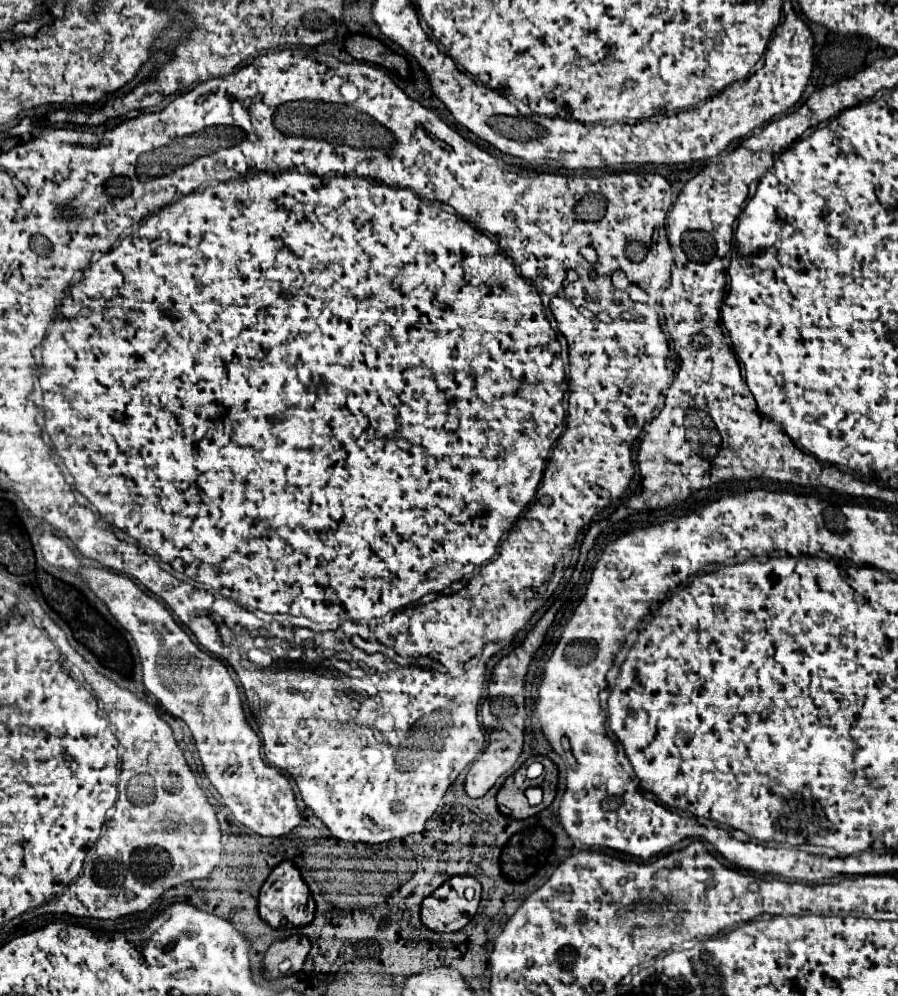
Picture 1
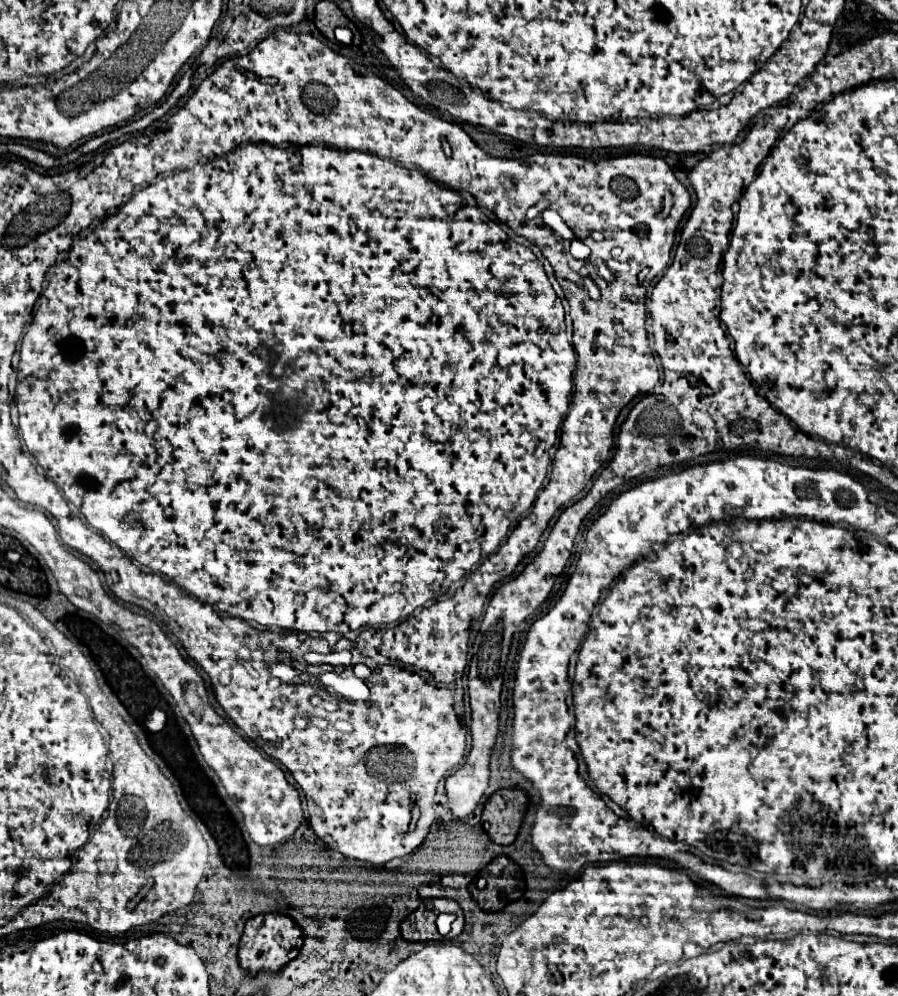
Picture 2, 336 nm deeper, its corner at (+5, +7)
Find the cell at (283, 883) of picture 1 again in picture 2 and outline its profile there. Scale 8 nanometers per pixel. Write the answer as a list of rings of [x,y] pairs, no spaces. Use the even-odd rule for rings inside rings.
[[[279,912],[257,914],[249,918],[245,924],[245,932],[239,944],[239,962],[251,974],[257,974],[259,970],[279,970],[299,954],[301,946],[303,946],[303,930],[291,916]]]

